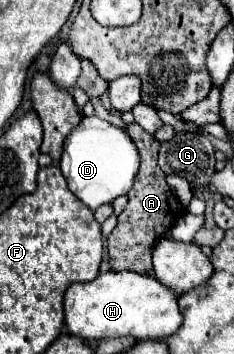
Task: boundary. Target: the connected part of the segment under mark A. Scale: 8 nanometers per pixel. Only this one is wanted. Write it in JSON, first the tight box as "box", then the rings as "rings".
{"box":[108,122,186,274],"rings":[[[136,122],[128,124],[126,132],[136,142],[142,162],[140,162],[136,182],[132,190],[128,192],[130,202],[124,208],[124,212],[118,216],[118,224],[108,238],[108,258],[110,258],[108,262],[114,272],[132,270],[138,274],[150,274],[152,272],[152,248],[186,214],[186,208],[178,202],[176,194],[172,194],[166,182],[166,174],[158,168],[158,152],[162,144],[156,142],[152,134],[144,132],[142,126],[138,126]]]}

